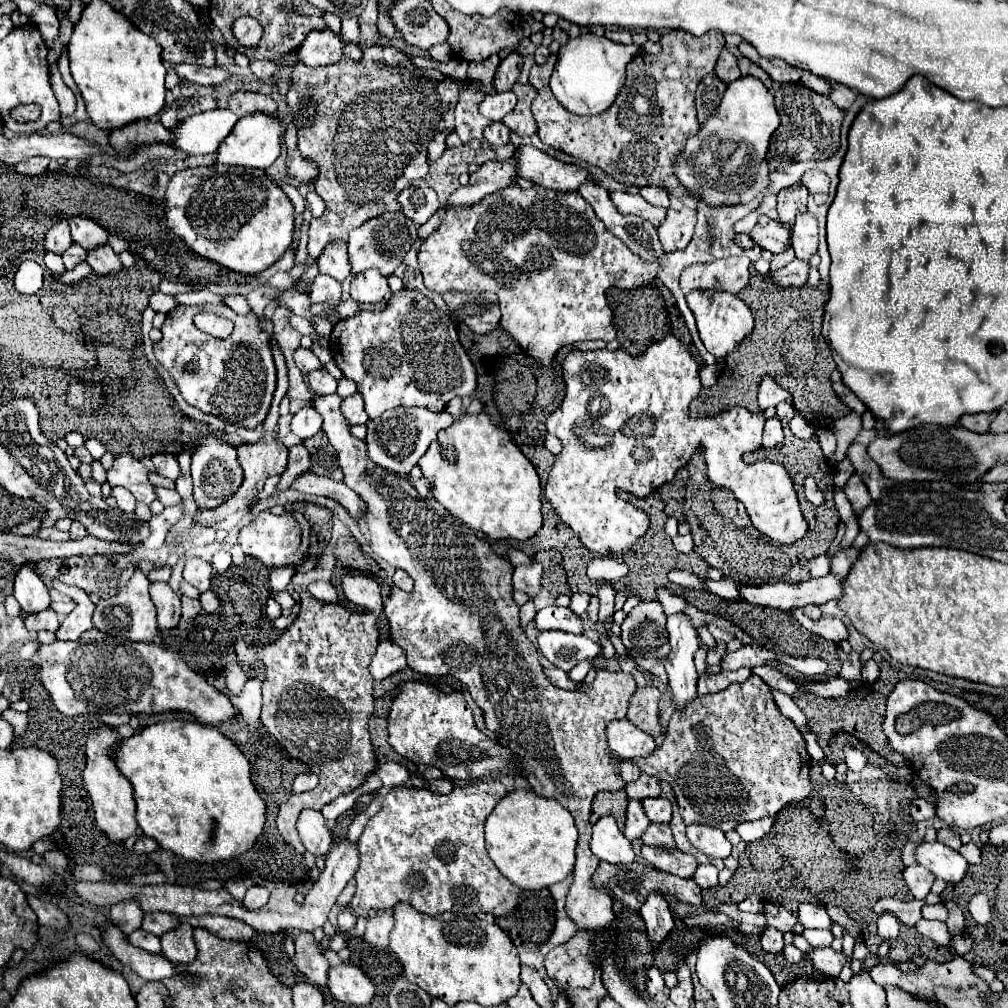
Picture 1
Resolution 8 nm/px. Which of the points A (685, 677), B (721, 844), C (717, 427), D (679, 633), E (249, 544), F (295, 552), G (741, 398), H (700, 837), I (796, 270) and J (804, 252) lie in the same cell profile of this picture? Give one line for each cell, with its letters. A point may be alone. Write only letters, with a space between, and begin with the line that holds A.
A D
B H
C
E F
G
I
J

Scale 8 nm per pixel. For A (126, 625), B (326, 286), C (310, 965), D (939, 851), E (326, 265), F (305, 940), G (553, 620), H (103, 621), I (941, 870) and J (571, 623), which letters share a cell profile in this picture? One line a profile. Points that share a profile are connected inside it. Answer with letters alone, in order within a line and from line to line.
A H
B
C F
D I
E
G J

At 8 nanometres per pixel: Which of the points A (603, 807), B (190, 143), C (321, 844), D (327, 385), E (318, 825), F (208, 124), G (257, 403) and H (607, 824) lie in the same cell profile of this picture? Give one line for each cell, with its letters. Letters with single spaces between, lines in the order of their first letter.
A
B F
C E
D
G
H

